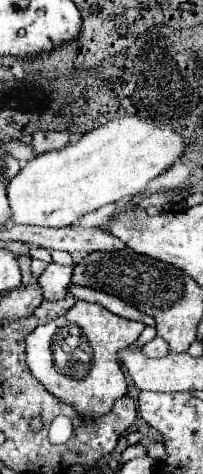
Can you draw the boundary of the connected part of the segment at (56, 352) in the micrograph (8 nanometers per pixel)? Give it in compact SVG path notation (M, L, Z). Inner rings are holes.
M76 301L64 317L36 327L26 339L26 363L32 375L48 391L72 403L82 415L98 417L112 409L114 401L126 395L126 377L118 363L118 349L132 345L146 325L118 317L102 305Z

